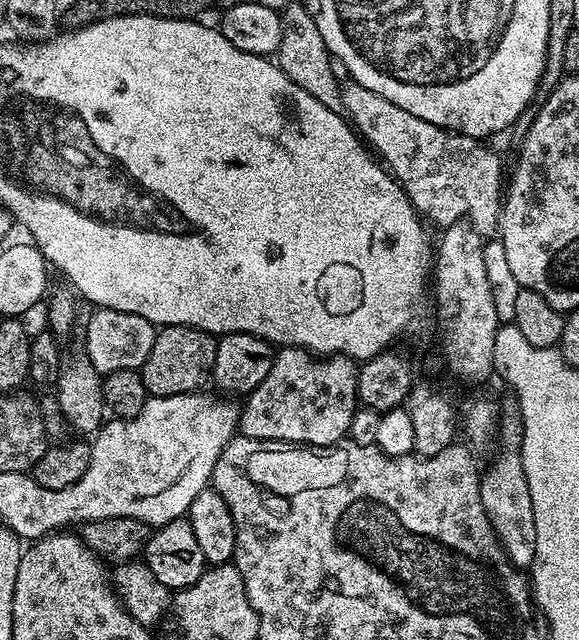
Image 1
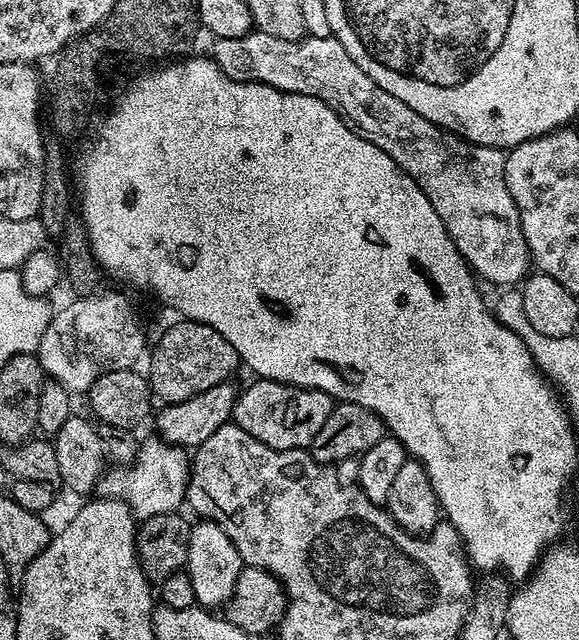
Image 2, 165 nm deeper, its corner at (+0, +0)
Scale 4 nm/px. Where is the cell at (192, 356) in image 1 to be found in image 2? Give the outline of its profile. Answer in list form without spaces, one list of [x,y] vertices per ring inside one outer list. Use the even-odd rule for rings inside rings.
[[[181,319],[180,324],[172,324],[160,336],[156,345],[151,345],[152,361],[146,369],[146,377],[151,385],[151,393],[157,401],[165,405],[181,404],[212,386],[227,384],[233,379],[236,368],[241,367],[240,355],[209,324],[197,320]]]

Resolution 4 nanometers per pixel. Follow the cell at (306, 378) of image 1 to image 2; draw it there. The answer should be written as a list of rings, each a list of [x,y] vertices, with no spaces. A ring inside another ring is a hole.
[[[256,378],[251,382],[253,384],[236,397],[234,422],[237,426],[278,452],[311,449],[318,430],[322,430],[322,426],[326,426],[326,418],[330,418],[334,407],[332,397],[317,388],[296,388],[293,384],[279,384],[277,380]]]

